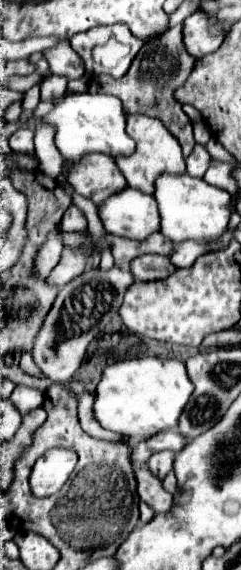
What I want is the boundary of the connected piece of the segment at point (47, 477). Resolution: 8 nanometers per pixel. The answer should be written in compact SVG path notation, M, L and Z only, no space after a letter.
M54 449L42 455L30 475L30 487L34 495L48 497L62 489L66 479L76 467L76 455L66 449Z

